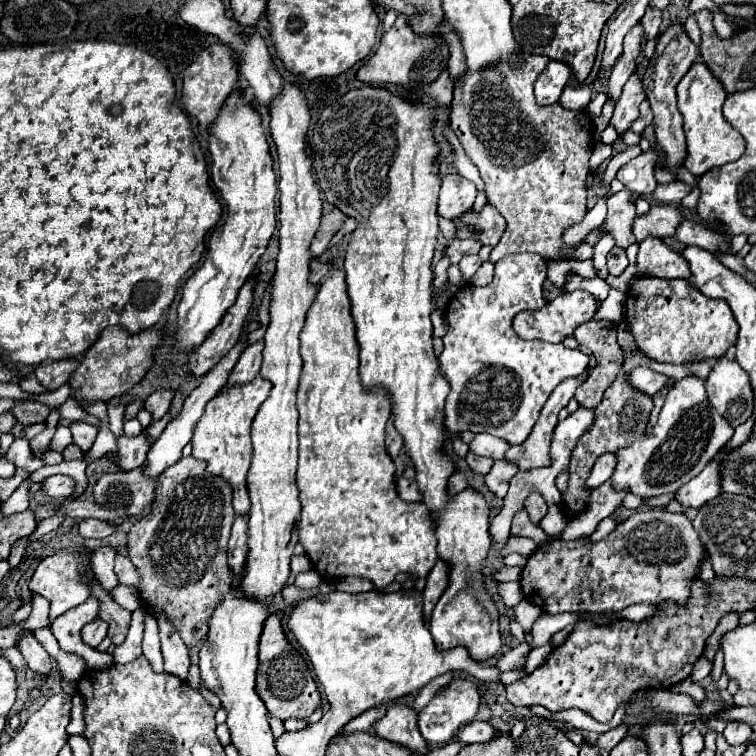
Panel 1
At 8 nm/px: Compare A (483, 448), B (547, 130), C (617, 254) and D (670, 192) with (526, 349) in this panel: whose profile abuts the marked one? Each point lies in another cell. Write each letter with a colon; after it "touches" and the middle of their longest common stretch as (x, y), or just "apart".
A: touches (494, 435)
B: touches (522, 252)
C: apart
D: apart

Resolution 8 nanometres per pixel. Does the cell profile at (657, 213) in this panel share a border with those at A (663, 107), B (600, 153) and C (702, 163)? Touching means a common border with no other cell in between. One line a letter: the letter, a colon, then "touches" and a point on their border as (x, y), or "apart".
A: apart
B: apart
C: apart

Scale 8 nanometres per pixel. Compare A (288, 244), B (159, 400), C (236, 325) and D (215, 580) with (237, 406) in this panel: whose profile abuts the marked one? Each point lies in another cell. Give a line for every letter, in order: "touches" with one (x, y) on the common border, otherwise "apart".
A: touches (251, 440)
B: apart
C: apart
D: touches (220, 477)

